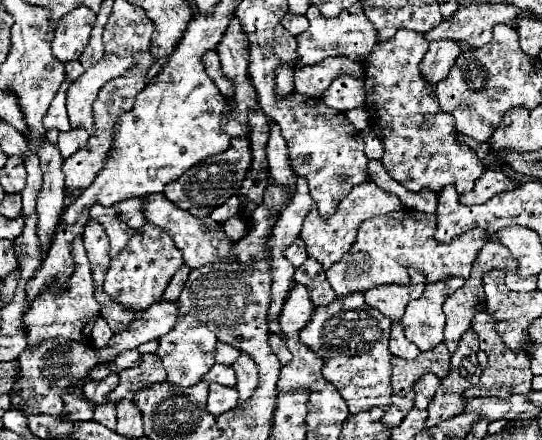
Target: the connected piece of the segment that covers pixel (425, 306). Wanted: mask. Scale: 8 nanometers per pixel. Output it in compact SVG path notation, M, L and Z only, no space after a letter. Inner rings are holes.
M448 277L436 283L426 285L422 297L418 301L408 303L406 313L402 317L402 325L406 337L422 351L434 349L438 343L444 341L444 313L442 303L448 295L464 285L462 277Z

